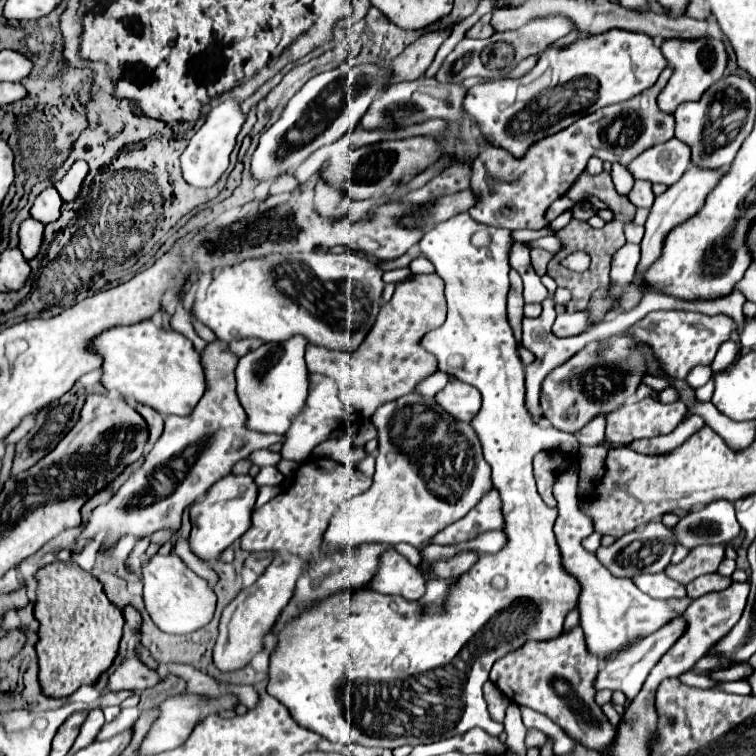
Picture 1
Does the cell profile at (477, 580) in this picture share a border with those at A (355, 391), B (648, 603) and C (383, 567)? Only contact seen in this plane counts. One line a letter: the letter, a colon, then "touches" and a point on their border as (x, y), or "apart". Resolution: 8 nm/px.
A: touches (439, 325)
B: touches (562, 560)
C: touches (389, 595)

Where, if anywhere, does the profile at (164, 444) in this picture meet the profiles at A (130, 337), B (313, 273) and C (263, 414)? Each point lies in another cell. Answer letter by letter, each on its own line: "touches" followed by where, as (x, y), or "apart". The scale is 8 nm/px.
A: touches (199, 399)
B: touches (223, 339)
C: touches (243, 409)

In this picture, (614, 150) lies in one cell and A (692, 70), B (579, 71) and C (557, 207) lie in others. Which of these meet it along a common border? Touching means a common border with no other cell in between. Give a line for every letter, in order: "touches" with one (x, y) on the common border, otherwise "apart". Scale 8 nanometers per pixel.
A: touches (660, 92)
B: touches (577, 119)
C: touches (548, 207)

